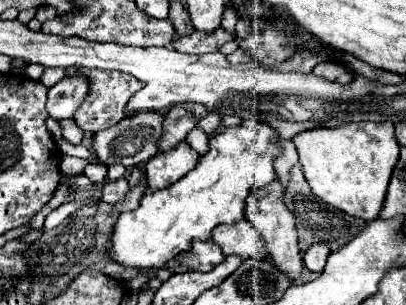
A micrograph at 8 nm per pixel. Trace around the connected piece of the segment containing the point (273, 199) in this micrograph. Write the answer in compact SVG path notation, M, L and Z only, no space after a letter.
M273 181L267 187L257 187L253 189L253 193L247 199L247 209L245 209L245 217L257 227L257 231L261 233L263 241L265 241L265 249L269 259L273 261L273 265L277 265L277 269L281 269L283 273L289 273L289 277L299 279L301 271L303 271L303 259L301 259L301 251L297 247L297 229L295 229L295 217L293 213L285 207L283 203L283 187L279 185L279 181Z

